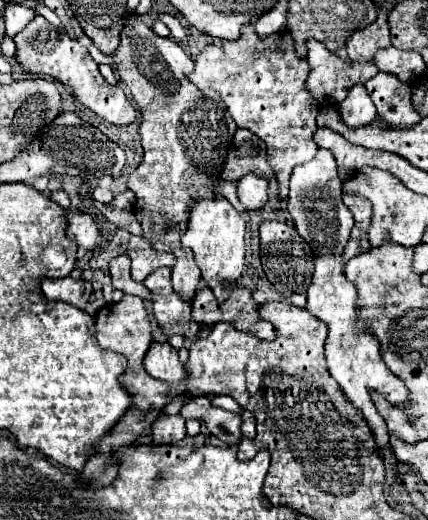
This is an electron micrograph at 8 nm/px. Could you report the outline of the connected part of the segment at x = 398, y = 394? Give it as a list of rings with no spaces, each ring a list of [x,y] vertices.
[[[318,149],[316,157],[306,165],[294,167],[290,177],[290,193],[288,193],[288,211],[294,219],[294,225],[304,241],[312,247],[316,259],[316,271],[312,283],[306,291],[308,303],[306,309],[316,319],[328,325],[326,339],[326,361],[328,371],[342,387],[348,401],[364,415],[376,445],[380,451],[390,447],[388,429],[376,411],[376,405],[370,397],[370,391],[380,393],[394,407],[406,409],[408,403],[408,387],[394,375],[386,363],[382,361],[380,343],[370,331],[360,331],[358,325],[358,289],[346,281],[344,277],[344,247],[350,239],[350,231],[354,227],[352,211],[342,201],[342,183],[336,175],[336,161],[328,149]]]

